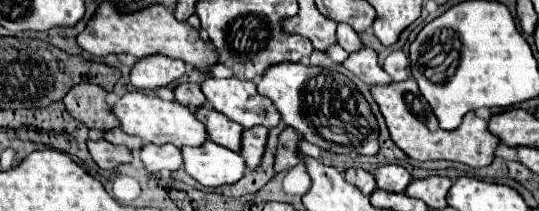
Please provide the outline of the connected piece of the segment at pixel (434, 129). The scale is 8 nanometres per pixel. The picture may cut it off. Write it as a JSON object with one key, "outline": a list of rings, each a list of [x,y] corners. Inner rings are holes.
{"outline":[[[412,77],[402,83],[374,85],[372,97],[378,103],[384,119],[386,119],[392,141],[408,157],[412,157],[416,161],[438,161],[438,159],[460,161],[470,167],[486,167],[494,161],[494,151],[500,145],[500,139],[488,131],[488,123],[484,119],[476,117],[476,113],[468,113],[456,131],[444,131],[438,125],[438,119],[432,113],[428,101],[422,99],[420,89]]]}

